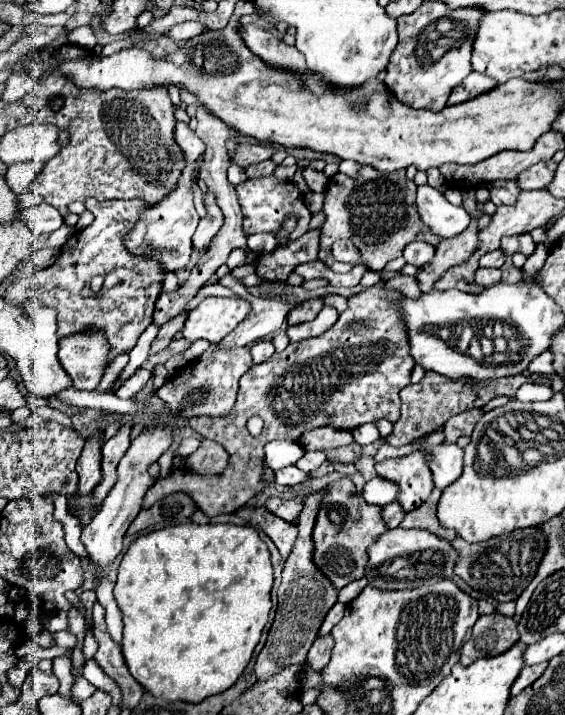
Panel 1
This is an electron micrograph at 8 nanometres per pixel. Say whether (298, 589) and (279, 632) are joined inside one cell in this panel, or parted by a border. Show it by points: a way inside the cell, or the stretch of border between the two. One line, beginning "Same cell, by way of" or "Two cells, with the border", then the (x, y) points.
Same cell, by way of (285, 610)

